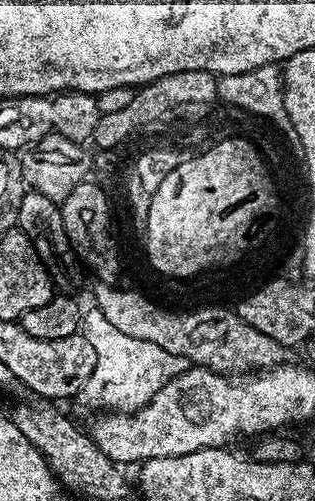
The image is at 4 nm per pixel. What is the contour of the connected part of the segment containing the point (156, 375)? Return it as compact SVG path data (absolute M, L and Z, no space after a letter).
M96 308L84 311L83 333L87 340L91 340L91 348L95 348L95 372L91 372L87 384L83 384L75 398L90 406L93 412L128 412L148 406L165 384L191 365L183 356L159 348L159 344L135 340L127 336L127 332L119 332L119 328Z

